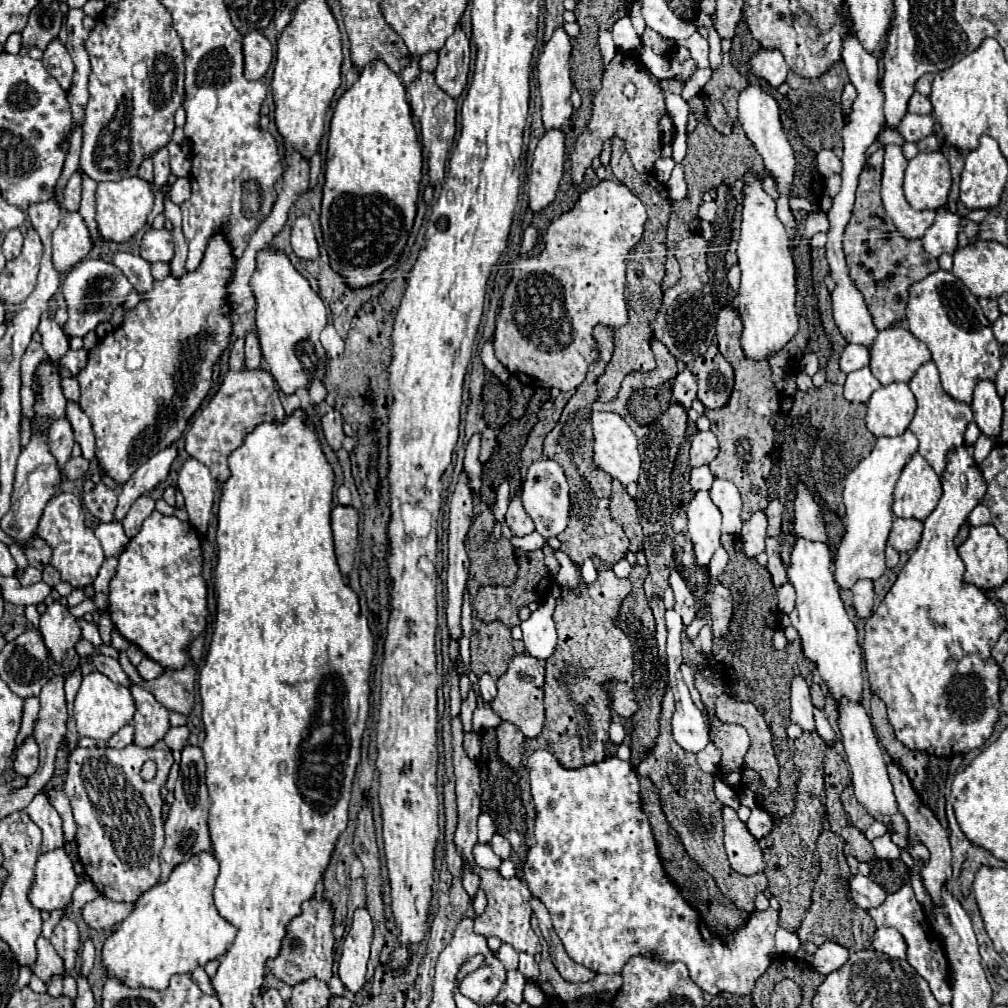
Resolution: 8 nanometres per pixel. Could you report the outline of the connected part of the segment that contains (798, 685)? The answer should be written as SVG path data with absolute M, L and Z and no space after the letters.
M799 674L791 682L791 722L801 726L807 732L815 732L813 726L813 704L809 696L809 686L805 678Z

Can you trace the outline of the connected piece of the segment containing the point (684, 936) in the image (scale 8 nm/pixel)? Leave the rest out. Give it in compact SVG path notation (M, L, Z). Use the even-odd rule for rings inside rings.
M537 750L529 756L527 768L531 774L531 794L537 808L537 842L527 854L523 878L531 894L549 910L553 928L569 958L597 974L621 974L629 958L643 954L653 956L667 966L671 962L683 962L691 980L707 994L751 994L755 982L777 958L775 932L779 928L779 910L755 910L743 926L727 930L725 934L711 932L701 914L683 898L681 890L665 874L649 818L641 806L639 778L631 762L613 756L599 764L567 770L555 760L553 754Z

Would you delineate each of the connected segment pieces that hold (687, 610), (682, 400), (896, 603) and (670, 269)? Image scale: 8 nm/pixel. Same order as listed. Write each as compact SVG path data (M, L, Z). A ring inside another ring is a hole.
M671 570L671 576L669 576L669 584L675 592L675 612L681 614L683 618L683 624L691 624L693 618L695 618L695 598L691 594L691 590L687 588L687 584L683 582L681 574L677 570Z
M683 368L677 378L673 380L673 400L683 406L685 410L691 408L691 402L695 400L695 394L697 394L697 384L695 384L695 378L693 374Z
M961 444L947 454L947 466L941 474L943 496L937 508L923 522L923 536L899 572L885 600L865 622L863 658L867 664L869 684L885 706L895 736L911 750L923 750L937 756L955 756L985 744L999 716L999 676L1001 668L991 658L991 648L1007 628L1007 618L975 584L963 580L965 564L957 554L953 538L967 522L969 512L983 500L987 482L973 458L973 446Z
M673 256L667 258L665 268L667 268L667 274L665 274L665 278L663 278L663 290L667 290L669 286L673 286L673 284L681 278L681 274L679 274L679 264L677 264L677 260L675 260Z

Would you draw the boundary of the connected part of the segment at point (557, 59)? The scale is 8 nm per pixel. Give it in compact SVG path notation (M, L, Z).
M557 28L553 38L545 44L545 50L539 58L537 64L537 80L539 80L539 90L541 90L541 112L543 112L543 124L545 130L563 130L569 124L569 118L573 114L571 106L571 40L565 34L563 28Z

